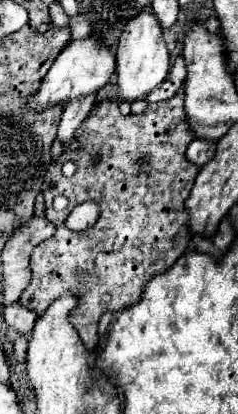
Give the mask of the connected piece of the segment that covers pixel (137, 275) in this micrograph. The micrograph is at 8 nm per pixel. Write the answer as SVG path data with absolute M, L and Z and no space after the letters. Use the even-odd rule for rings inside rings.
M181 89L173 99L159 101L149 105L149 109L143 115L129 115L123 117L119 111L117 99L103 99L93 107L87 121L83 121L81 129L77 131L81 147L75 151L65 149L63 155L51 163L45 185L43 185L43 197L45 197L45 217L55 225L53 237L45 239L33 249L31 255L31 269L33 279L29 287L23 291L19 303L31 311L35 311L39 317L47 311L47 307L59 299L63 293L71 293L77 297L77 307L69 313L69 323L79 333L83 345L93 351L97 347L97 321L105 311L119 311L125 309L137 301L141 301L145 283L165 273L189 247L191 235L187 229L187 213L185 213L185 199L189 197L189 191L193 187L193 181L199 173L199 167L189 163L185 159L185 149L195 139L189 129L185 129L185 111L181 109ZM93 155L101 155L99 165L91 163ZM147 157L147 165L143 171L135 171L135 161ZM65 161L73 161L77 165L77 173L69 179L63 177L61 165ZM49 181L55 183L55 187L49 187ZM55 195L65 195L69 199L69 205L63 211L55 211L51 207ZM85 201L95 201L99 205L99 219L93 227L85 231L71 231L65 227L65 217L69 211Z

